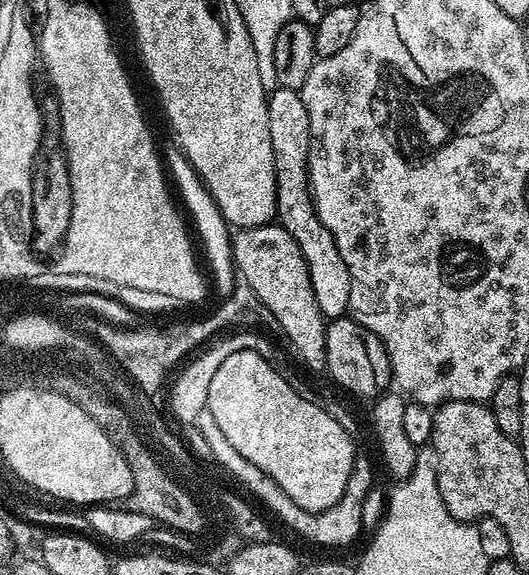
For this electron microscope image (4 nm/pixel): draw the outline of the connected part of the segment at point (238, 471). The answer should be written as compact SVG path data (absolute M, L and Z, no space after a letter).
M206 409L203 413L199 413L195 424L195 430L201 434L203 442L209 446L209 451L262 503L263 506L269 507L269 511L282 523L285 527L290 527L295 534L301 539L306 539L309 543L318 543L321 547L345 547L348 543L353 543L361 535L361 522L365 519L365 502L369 499L369 490L373 487L373 467L369 464L369 459L365 453L358 454L356 461L353 463L353 472L349 478L349 484L345 490L345 495L335 505L331 505L331 509L326 511L308 511L302 509L300 505L295 505L295 501L291 501L291 497L287 497L287 493L283 491L275 483L271 481L271 477L267 477L267 473L263 473L263 469L259 469L259 465L251 465L251 461L247 461L247 457L243 457L243 453L231 445L231 441L227 441L227 437L223 437L223 429L219 429L219 424L215 422L215 417L211 417L211 413Z

